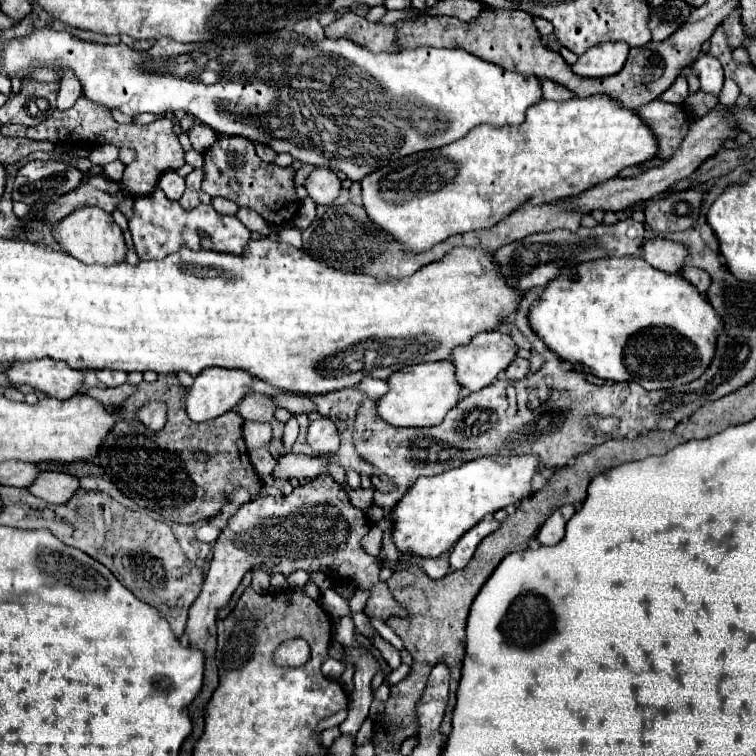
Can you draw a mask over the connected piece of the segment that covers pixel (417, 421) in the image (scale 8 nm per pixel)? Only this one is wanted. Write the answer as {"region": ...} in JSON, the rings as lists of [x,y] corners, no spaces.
{"region":[[[448,360],[408,366],[406,370],[392,374],[386,382],[388,392],[376,402],[376,412],[392,426],[436,426],[462,396],[462,388],[454,376],[454,366]]]}

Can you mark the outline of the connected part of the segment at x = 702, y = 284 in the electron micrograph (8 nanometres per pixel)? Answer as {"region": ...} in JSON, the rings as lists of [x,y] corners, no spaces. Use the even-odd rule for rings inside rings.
{"region":[[[684,266],[684,268],[680,270],[680,276],[682,276],[684,280],[688,280],[690,284],[694,284],[700,294],[704,294],[704,292],[708,290],[708,286],[710,286],[710,276],[708,276],[704,270],[700,270],[700,268]]]}

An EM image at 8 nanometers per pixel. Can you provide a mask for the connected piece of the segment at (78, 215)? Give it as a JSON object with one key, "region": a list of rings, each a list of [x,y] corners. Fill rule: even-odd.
{"region":[[[88,208],[88,210],[76,210],[68,214],[68,218],[62,218],[52,226],[52,236],[62,246],[64,252],[72,254],[74,258],[86,262],[86,264],[104,264],[110,266],[114,262],[122,262],[126,254],[126,244],[122,230],[118,224],[114,224],[112,216],[106,214],[100,208]]]}

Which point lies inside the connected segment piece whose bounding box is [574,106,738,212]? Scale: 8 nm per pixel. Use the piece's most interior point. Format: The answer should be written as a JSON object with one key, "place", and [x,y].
{"place":[705,135]}

